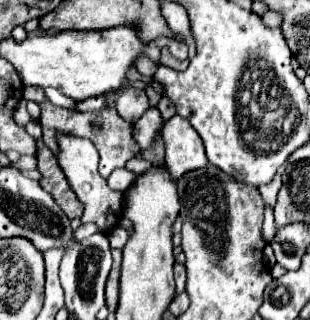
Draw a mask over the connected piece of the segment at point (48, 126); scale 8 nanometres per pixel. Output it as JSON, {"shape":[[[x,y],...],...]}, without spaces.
{"shape":[[[27,88],[23,92],[25,100],[33,100],[41,106],[41,126],[43,126],[43,142],[47,144],[47,148],[51,148],[57,154],[57,142],[55,142],[55,130],[65,132],[65,134],[73,134],[73,136],[81,136],[81,138],[89,138],[95,148],[99,150],[101,156],[101,166],[105,166],[105,178],[119,166],[123,168],[127,160],[131,160],[133,156],[139,154],[139,144],[133,140],[131,130],[133,126],[129,122],[125,122],[117,112],[115,112],[115,100],[117,100],[117,90],[111,90],[107,94],[103,94],[105,98],[105,108],[97,110],[97,112],[77,112],[77,110],[69,110],[69,108],[59,108],[53,106],[47,96],[43,94],[41,88]]]}

